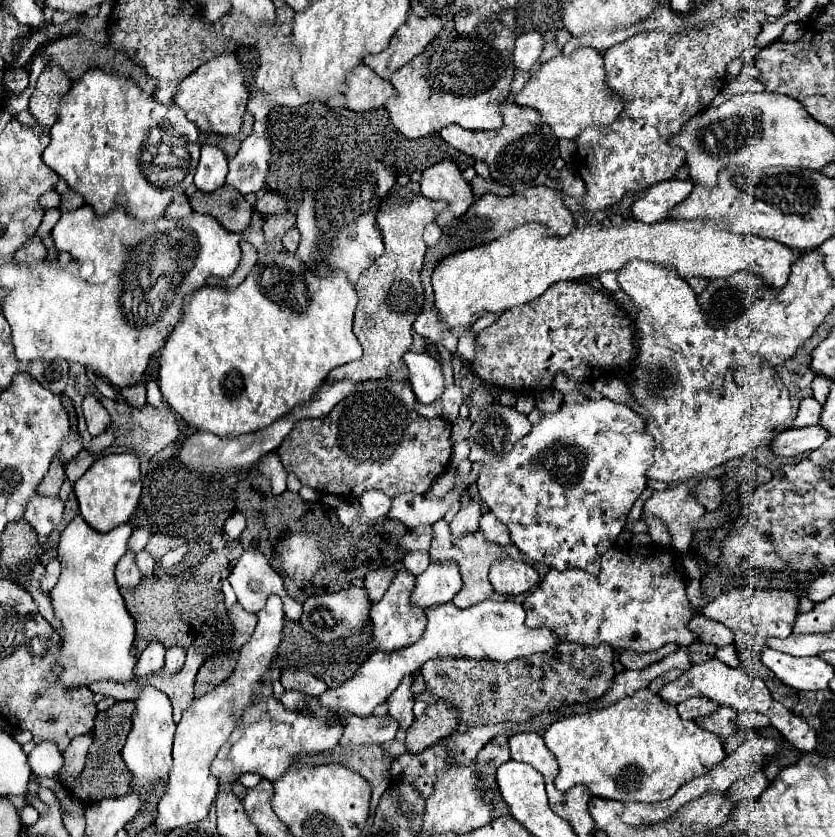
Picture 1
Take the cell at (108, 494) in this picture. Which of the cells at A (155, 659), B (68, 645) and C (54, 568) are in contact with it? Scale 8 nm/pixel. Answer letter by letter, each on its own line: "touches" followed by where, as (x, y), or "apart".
A: apart
B: touches (97, 530)
C: apart

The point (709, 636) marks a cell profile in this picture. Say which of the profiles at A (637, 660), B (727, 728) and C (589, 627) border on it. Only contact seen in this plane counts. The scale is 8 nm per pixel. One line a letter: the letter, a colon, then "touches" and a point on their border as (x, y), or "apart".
A: apart
B: apart
C: touches (690, 629)

